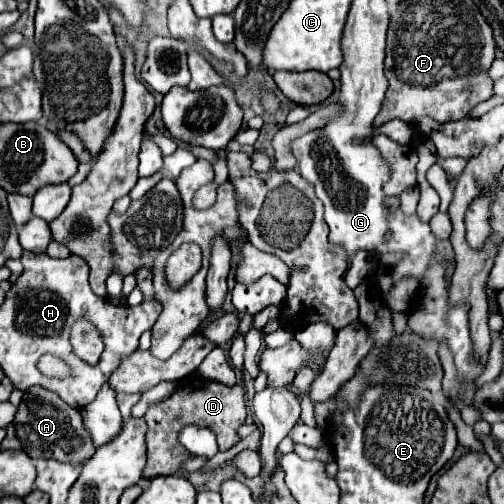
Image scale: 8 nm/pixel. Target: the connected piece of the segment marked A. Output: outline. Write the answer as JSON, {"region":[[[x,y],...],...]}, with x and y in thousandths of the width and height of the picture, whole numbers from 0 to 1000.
{"region":[[[62,768],[50,776],[46,800],[14,847],[14,867],[2,879],[6,891],[42,891],[65,911],[113,911],[121,919],[165,923],[185,899],[185,875],[165,843],[161,819],[137,808],[113,780],[85,768]]]}

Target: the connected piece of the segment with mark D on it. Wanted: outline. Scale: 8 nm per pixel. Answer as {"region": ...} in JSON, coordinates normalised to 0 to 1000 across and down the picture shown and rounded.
{"region":[[[375,748],[335,792],[300,804],[296,815],[288,819],[296,855],[292,855],[292,923],[284,931],[284,946],[308,950],[315,942],[355,938],[359,923],[385,905],[351,875],[351,855],[359,855],[367,843],[383,839],[419,851],[431,863],[435,891],[450,895],[470,879],[470,851],[486,839],[486,827],[490,808],[486,776],[478,764],[446,768],[431,756],[415,756],[403,748]]]}

